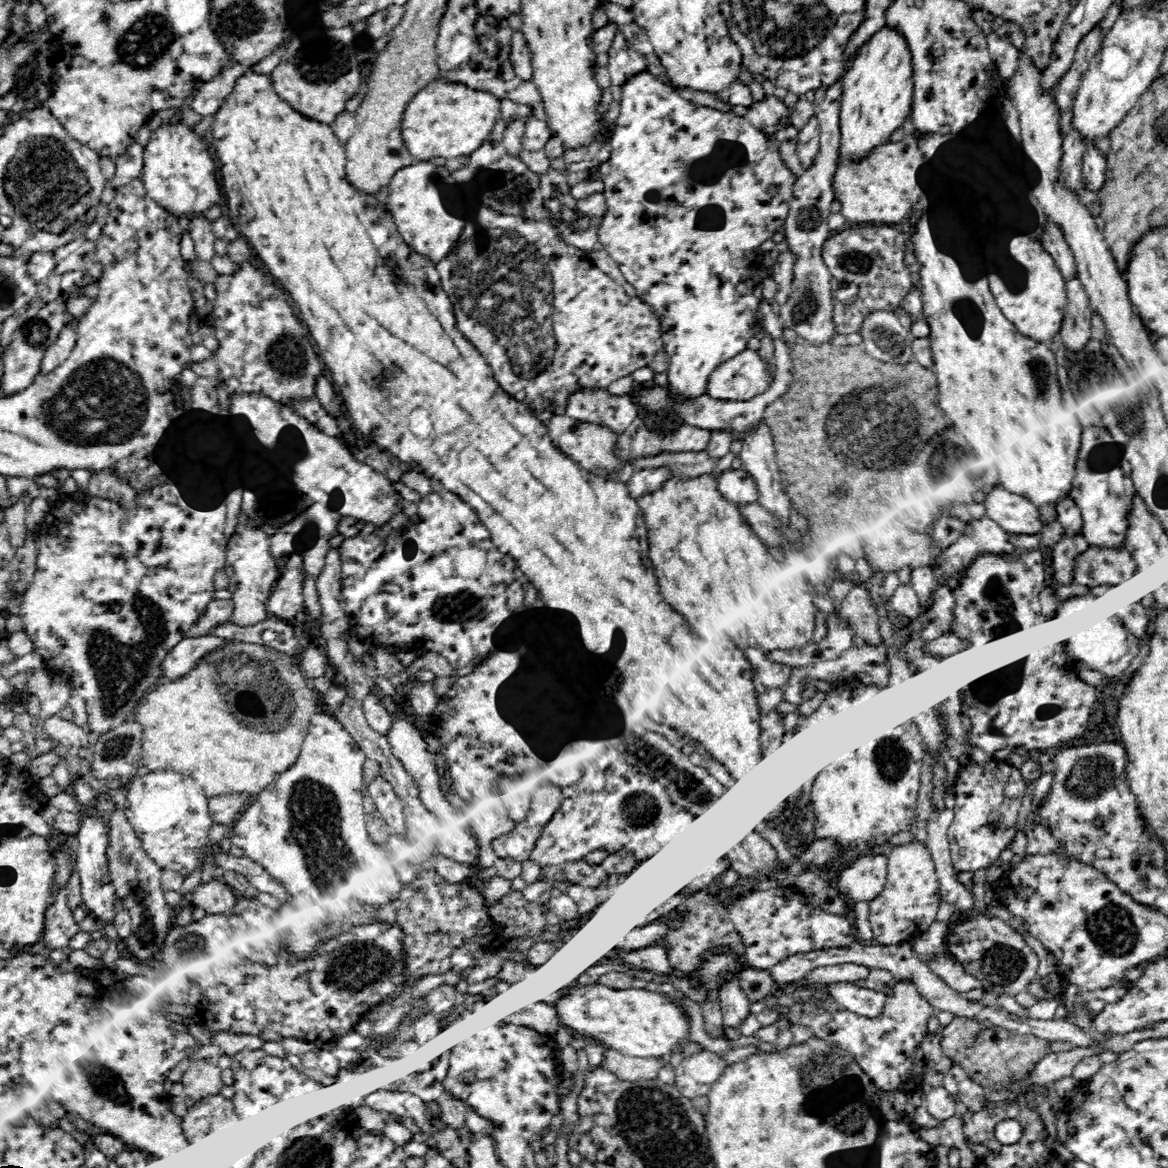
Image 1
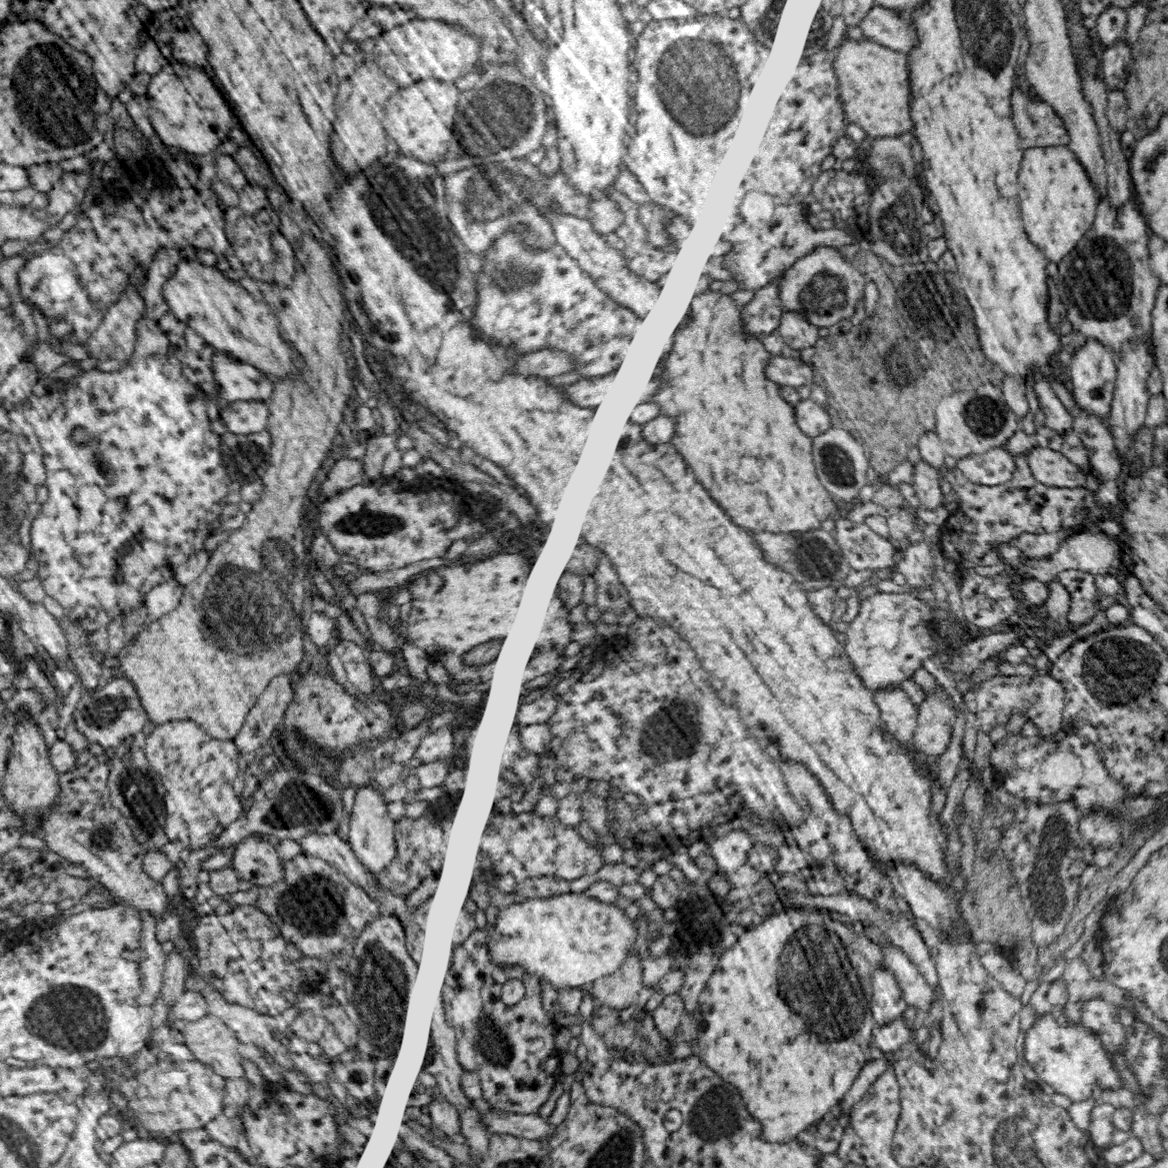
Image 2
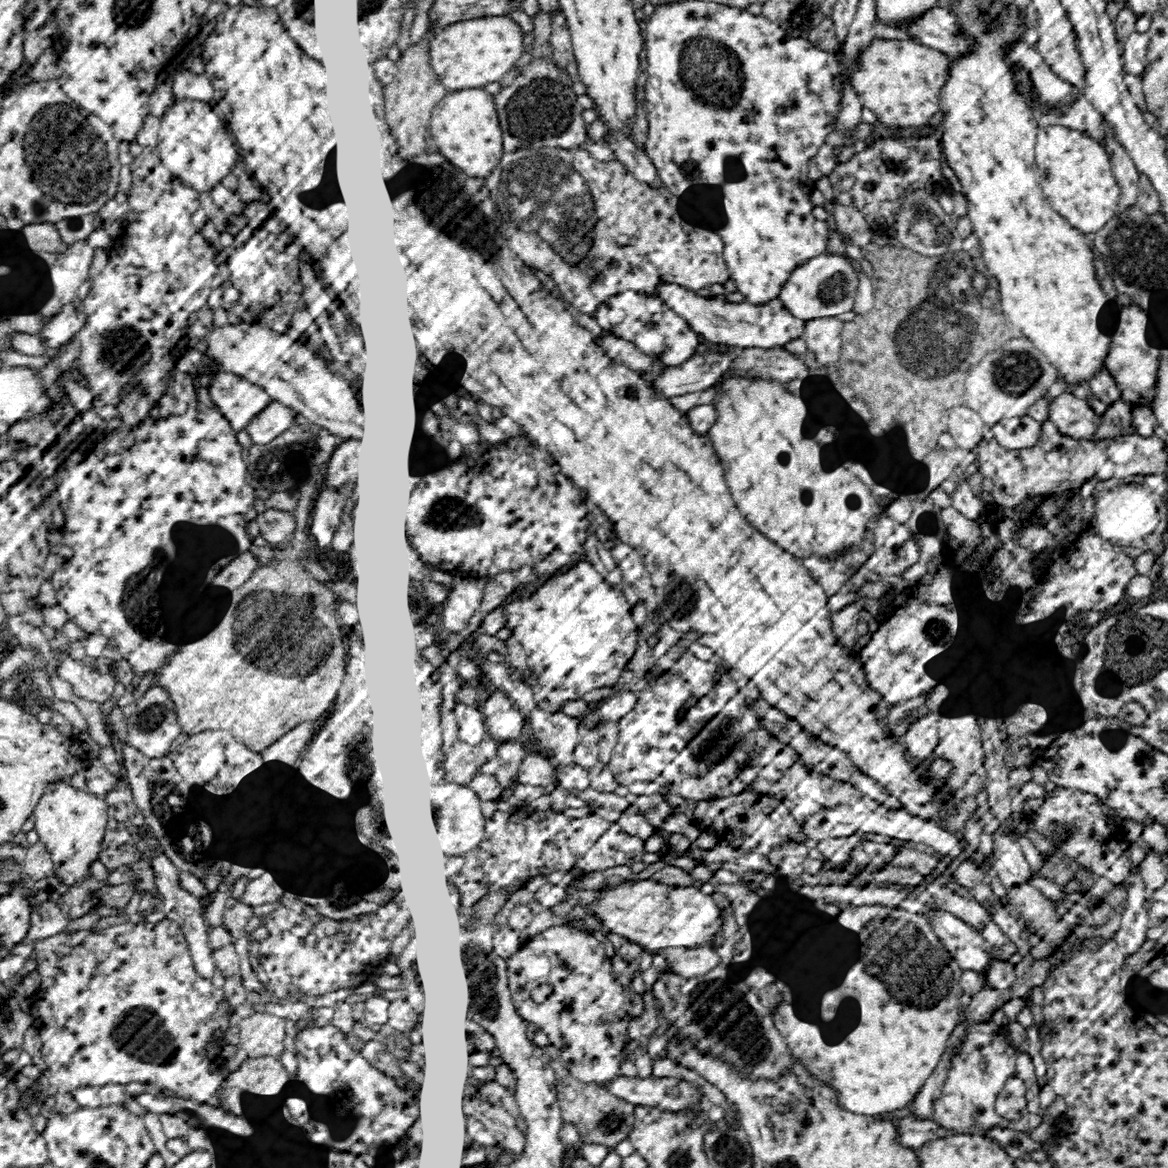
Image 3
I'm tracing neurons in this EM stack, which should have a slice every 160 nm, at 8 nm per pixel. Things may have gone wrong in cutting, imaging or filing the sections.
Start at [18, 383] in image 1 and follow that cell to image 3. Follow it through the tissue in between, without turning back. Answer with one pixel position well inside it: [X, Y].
[71, 269]

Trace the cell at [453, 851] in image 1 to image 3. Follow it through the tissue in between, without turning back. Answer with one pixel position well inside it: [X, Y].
[537, 768]

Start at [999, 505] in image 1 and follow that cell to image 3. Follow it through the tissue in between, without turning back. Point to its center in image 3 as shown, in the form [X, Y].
[1075, 418]

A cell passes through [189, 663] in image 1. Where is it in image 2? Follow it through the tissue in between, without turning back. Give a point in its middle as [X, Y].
[162, 599]

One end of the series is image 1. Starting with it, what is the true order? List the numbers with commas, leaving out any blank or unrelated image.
1, 3, 2

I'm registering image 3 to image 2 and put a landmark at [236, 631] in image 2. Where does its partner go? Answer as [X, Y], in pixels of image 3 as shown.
[265, 650]

